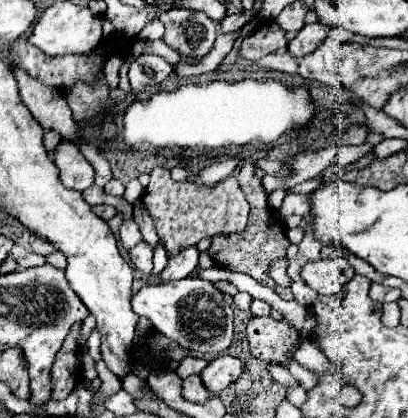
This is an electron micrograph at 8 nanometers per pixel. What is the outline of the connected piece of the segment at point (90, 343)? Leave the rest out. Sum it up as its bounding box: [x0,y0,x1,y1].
[87,328,101,362]

